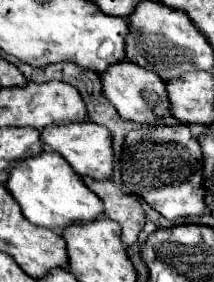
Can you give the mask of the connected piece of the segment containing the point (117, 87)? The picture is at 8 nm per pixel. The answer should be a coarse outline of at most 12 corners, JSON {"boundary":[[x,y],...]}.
{"boundary":[[120,61],[98,73],[126,121],[154,125],[168,111],[164,81]]}

